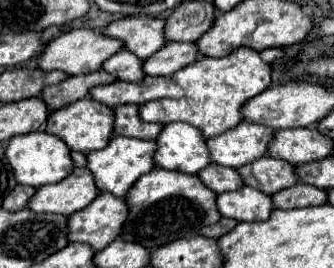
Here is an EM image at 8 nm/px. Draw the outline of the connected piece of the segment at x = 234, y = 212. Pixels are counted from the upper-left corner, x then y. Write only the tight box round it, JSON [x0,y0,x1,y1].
[217,186,273,222]

